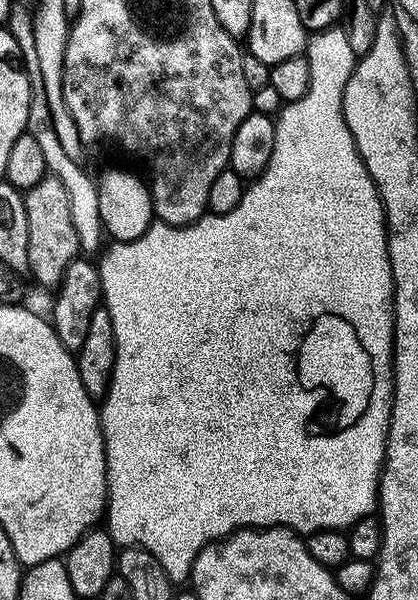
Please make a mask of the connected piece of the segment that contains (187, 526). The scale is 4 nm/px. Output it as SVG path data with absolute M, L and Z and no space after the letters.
M342 28L324 30L321 34L312 34L308 43L306 57L310 64L310 92L302 96L302 100L289 102L281 109L276 122L276 143L274 156L266 168L266 172L255 179L245 189L242 204L234 212L206 216L193 226L166 226L154 224L142 236L142 240L118 242L107 247L104 259L99 259L100 279L104 285L103 301L114 320L114 336L116 337L116 371L112 377L112 386L108 389L107 398L103 399L100 410L100 423L104 429L104 447L108 461L108 509L106 511L106 529L108 535L116 541L120 548L139 548L150 552L158 564L166 572L173 584L187 583L194 572L194 564L200 553L233 534L242 530L274 530L283 528L294 530L301 536L319 534L322 530L347 531L358 525L364 518L373 517L377 513L380 500L380 477L384 474L384 460L388 457L388 429L392 423L392 399L394 397L394 347L396 344L396 285L392 261L388 251L388 218L384 214L384 201L362 160L356 151L356 141L344 119L344 97L350 84L352 74L358 65L358 56L354 48L350 48L347 32Z

